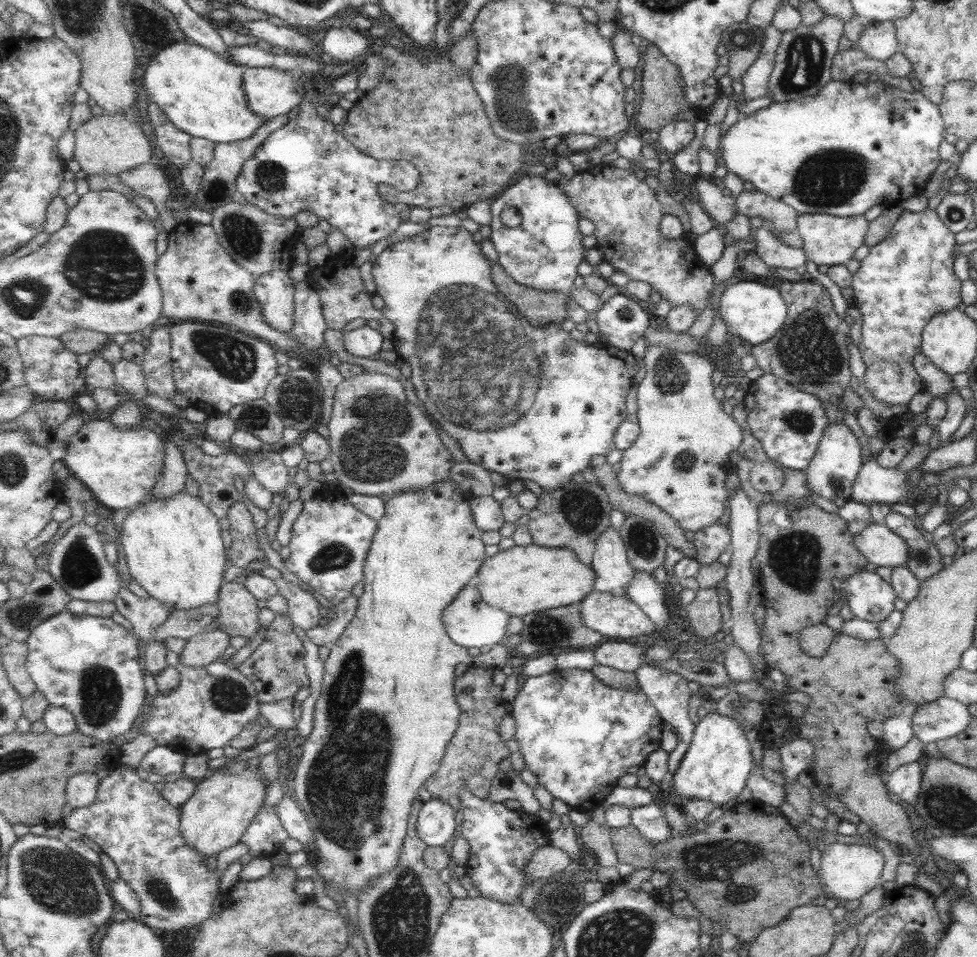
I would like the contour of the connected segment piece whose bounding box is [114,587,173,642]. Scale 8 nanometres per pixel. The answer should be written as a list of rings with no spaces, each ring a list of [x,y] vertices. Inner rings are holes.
[[[123,587],[114,600],[117,612],[126,618],[132,625],[134,634],[151,642],[157,626],[167,622],[173,614],[173,608],[162,600],[149,595],[147,599],[136,596],[128,587]]]

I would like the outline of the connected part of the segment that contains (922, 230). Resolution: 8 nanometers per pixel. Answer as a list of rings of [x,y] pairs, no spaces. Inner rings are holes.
[[[928,207],[919,212],[910,212],[902,210],[900,215],[897,217],[897,220],[892,224],[892,227],[889,229],[887,236],[869,247],[869,252],[865,258],[862,258],[859,261],[859,267],[857,271],[852,274],[852,279],[850,282],[851,290],[853,291],[853,305],[861,313],[861,341],[859,342],[858,351],[860,352],[861,360],[865,365],[865,375],[863,375],[862,383],[878,402],[883,404],[899,404],[899,406],[908,406],[911,398],[921,392],[921,390],[926,390],[921,381],[921,377],[914,371],[914,368],[911,366],[911,357],[915,353],[920,352],[920,334],[922,328],[927,324],[927,321],[938,312],[953,310],[956,308],[957,304],[960,302],[960,281],[957,279],[951,269],[954,258],[954,248],[955,241],[953,239],[954,232],[951,232],[942,222],[939,220],[939,217],[936,215],[936,212],[933,209]]]

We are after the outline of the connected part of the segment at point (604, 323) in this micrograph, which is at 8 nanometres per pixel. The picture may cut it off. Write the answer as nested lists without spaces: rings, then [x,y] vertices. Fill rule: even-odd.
[[[617,293],[593,314],[606,342],[621,350],[631,350],[635,342],[652,329],[654,318],[647,306],[632,296]]]

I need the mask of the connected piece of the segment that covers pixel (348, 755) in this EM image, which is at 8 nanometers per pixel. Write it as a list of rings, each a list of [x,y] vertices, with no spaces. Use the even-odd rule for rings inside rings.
[[[445,479],[422,489],[411,489],[402,493],[395,493],[392,499],[386,502],[386,514],[378,521],[378,532],[375,534],[369,554],[366,558],[364,591],[360,596],[359,606],[355,618],[349,623],[346,631],[336,643],[330,646],[330,654],[324,662],[323,685],[320,697],[316,700],[314,710],[314,723],[311,733],[301,746],[302,755],[299,757],[297,776],[295,776],[295,800],[306,812],[313,828],[315,840],[312,846],[318,850],[316,864],[313,865],[318,873],[331,887],[341,891],[347,887],[356,894],[371,887],[371,883],[395,869],[399,865],[399,858],[402,856],[404,842],[409,831],[408,819],[412,813],[414,801],[417,799],[417,792],[421,786],[438,772],[446,758],[446,750],[458,731],[462,710],[456,696],[455,670],[457,665],[475,667],[504,667],[509,664],[510,646],[506,643],[497,643],[491,646],[486,653],[473,656],[467,647],[457,644],[446,631],[446,624],[443,620],[444,611],[456,598],[459,593],[470,583],[474,582],[479,575],[480,568],[488,558],[485,554],[485,543],[481,532],[475,526],[473,514],[467,495],[451,479]]]

